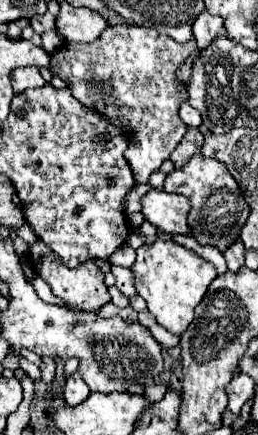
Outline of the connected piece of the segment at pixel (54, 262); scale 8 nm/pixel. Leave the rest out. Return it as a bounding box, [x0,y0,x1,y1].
[30,241,110,311]

